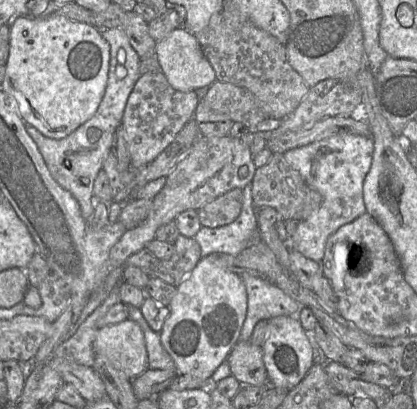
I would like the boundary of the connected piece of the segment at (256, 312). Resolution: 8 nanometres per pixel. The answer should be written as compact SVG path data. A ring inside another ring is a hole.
M246 273L240 275L247 292L247 313L239 340L250 340L255 325L260 320L269 320L280 315L299 319L302 307L283 290L268 280Z

